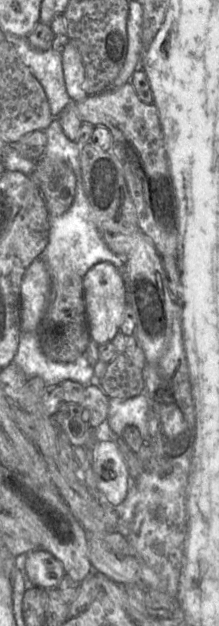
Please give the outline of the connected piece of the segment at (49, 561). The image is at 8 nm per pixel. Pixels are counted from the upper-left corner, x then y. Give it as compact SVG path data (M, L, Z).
M35 549L17 557L22 557L22 571L30 586L56 589L66 575L62 564L46 551Z

